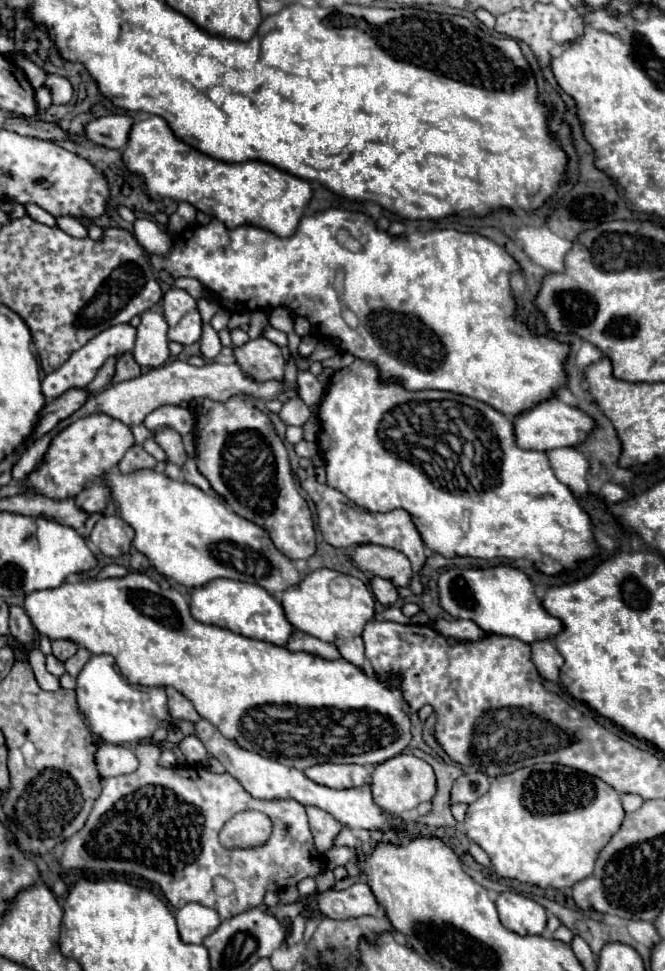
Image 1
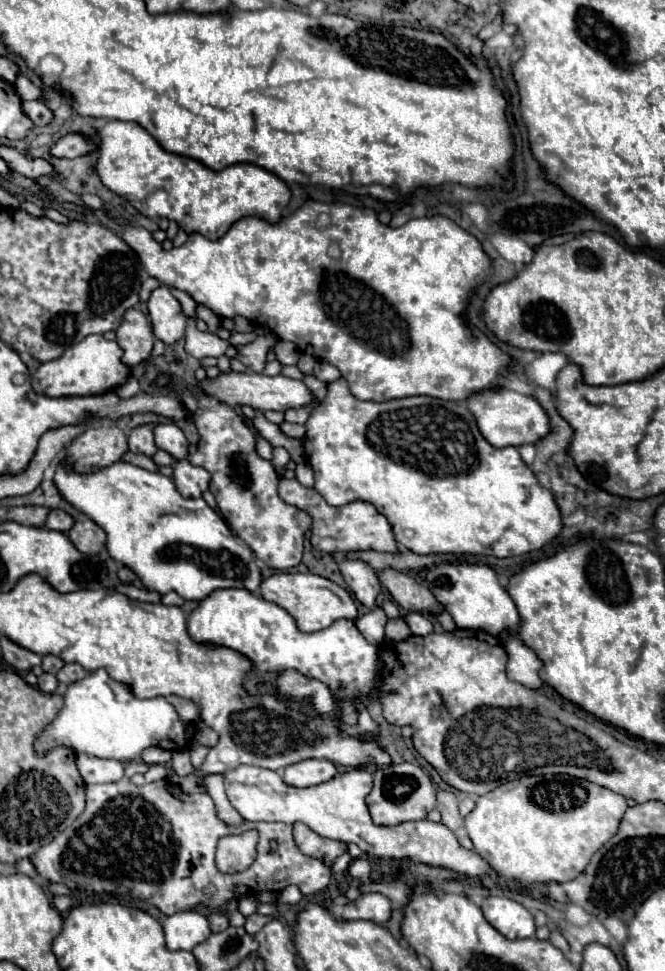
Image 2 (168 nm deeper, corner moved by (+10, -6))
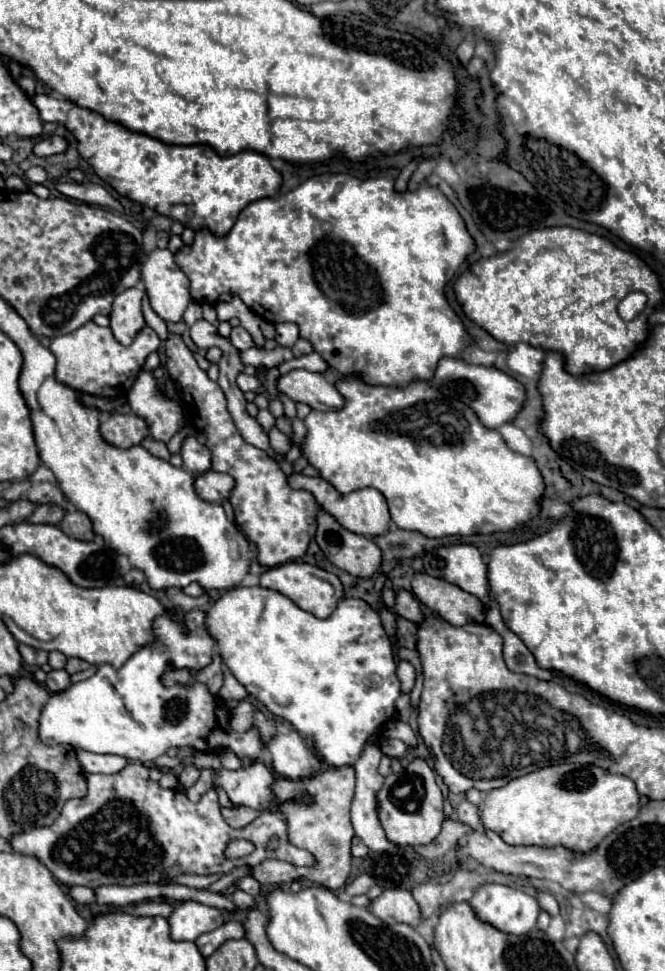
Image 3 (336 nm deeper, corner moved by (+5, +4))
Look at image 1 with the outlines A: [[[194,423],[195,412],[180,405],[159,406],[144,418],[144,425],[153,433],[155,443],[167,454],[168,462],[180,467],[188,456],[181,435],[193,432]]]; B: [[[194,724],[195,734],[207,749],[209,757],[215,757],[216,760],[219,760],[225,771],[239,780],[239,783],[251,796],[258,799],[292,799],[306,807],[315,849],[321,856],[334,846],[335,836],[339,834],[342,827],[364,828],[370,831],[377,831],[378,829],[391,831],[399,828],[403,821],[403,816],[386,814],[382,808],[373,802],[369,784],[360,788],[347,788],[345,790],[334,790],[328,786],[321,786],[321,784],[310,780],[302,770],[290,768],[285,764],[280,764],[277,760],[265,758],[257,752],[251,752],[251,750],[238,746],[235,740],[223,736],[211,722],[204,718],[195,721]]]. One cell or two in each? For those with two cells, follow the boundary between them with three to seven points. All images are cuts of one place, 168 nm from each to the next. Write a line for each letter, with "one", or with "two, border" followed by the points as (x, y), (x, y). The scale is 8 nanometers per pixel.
A: two, border (153, 433), (159, 427), (168, 425), (180, 435)
B: two, border (306, 807), (309, 804), (313, 804), (324, 809), (342, 826)

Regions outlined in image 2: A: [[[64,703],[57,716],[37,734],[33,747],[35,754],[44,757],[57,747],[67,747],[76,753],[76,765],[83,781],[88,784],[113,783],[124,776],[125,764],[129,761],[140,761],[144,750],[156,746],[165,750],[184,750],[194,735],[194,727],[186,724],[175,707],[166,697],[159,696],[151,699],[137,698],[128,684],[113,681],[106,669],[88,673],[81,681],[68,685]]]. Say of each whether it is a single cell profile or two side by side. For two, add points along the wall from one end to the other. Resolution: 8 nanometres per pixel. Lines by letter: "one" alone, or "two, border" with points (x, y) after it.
A: two, border (76, 755), (81, 752), (95, 757), (118, 759), (124, 764)

